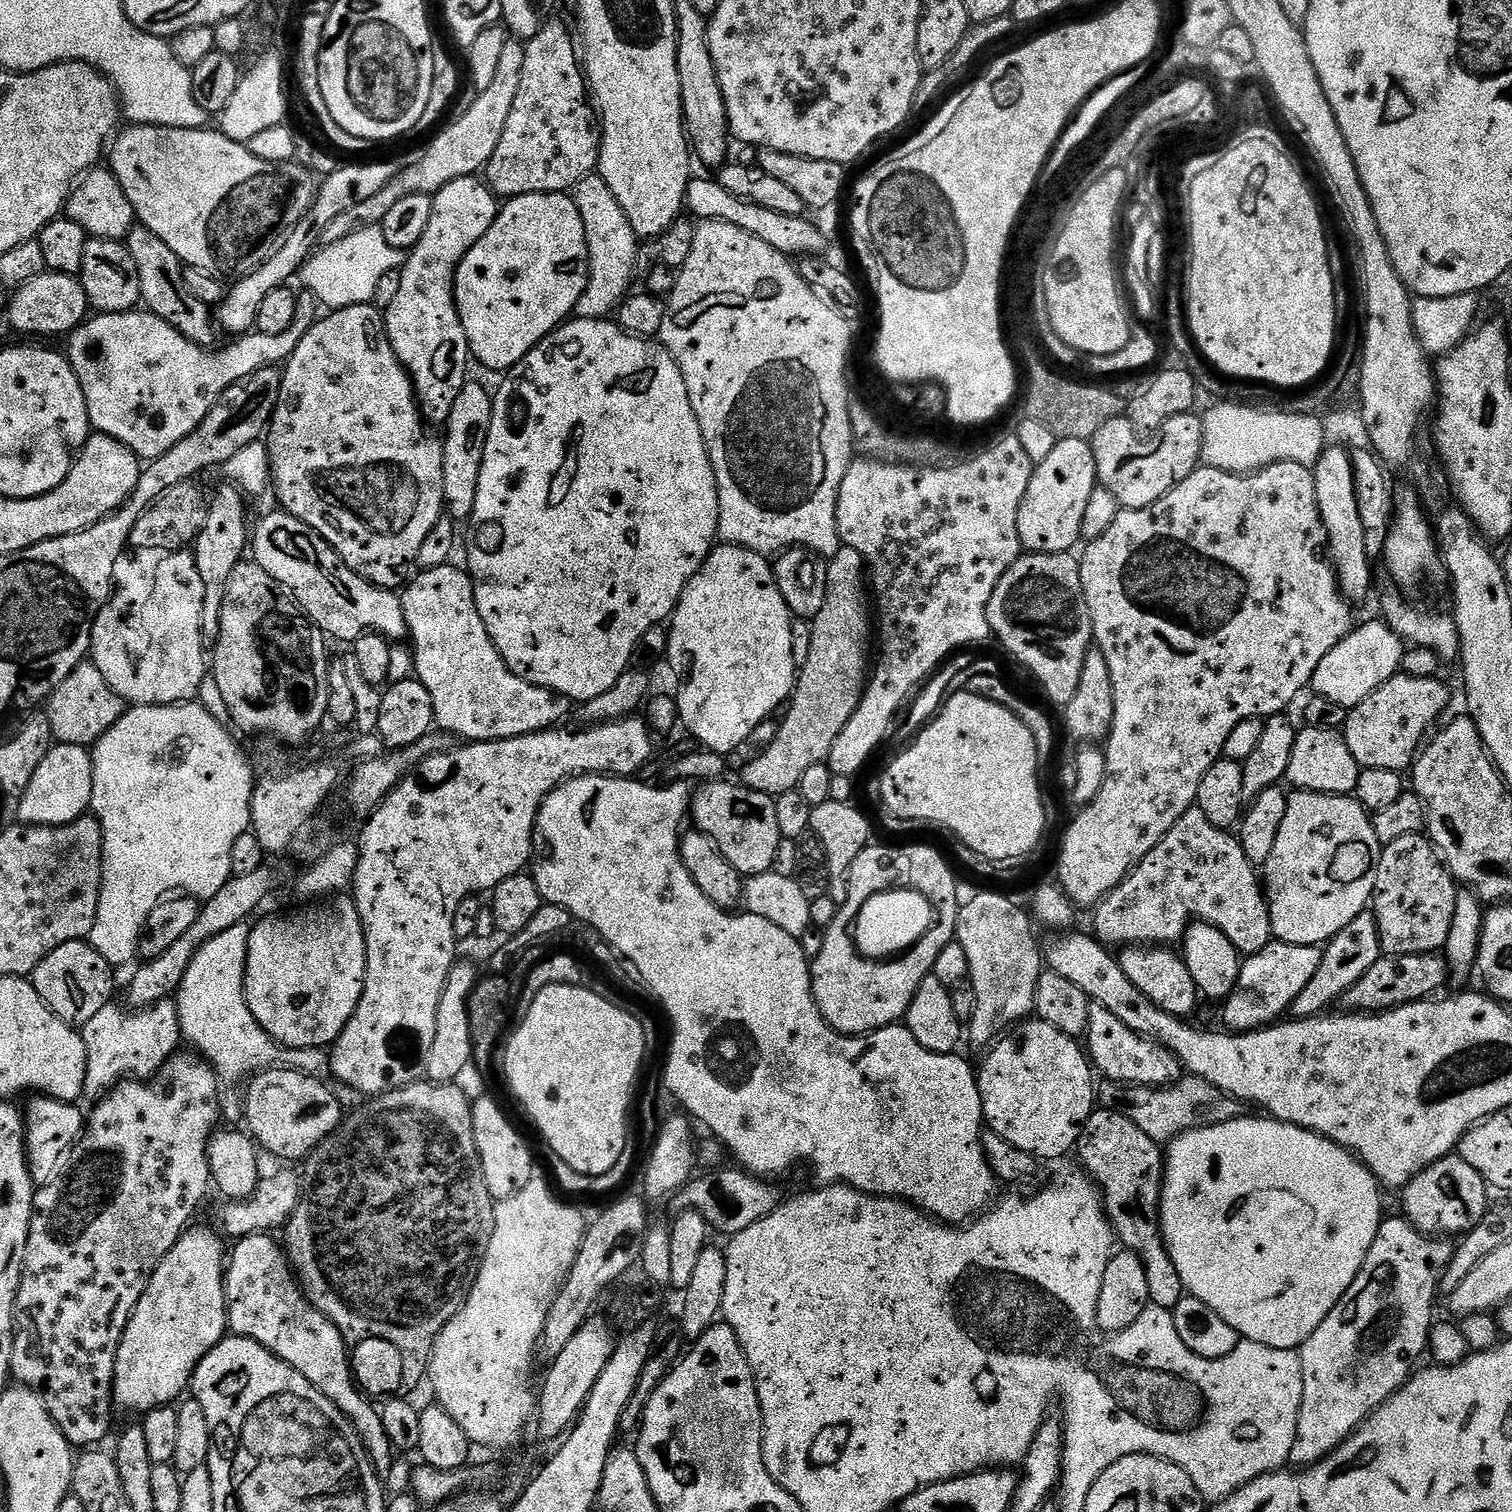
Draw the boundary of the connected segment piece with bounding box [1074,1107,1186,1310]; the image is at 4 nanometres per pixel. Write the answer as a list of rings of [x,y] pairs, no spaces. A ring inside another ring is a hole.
[[[1097,1107],[1080,1131],[1075,1155],[1080,1155],[1079,1167],[1091,1176],[1100,1189],[1104,1213],[1112,1223],[1117,1241],[1136,1255],[1146,1270],[1148,1302],[1154,1308],[1174,1309],[1186,1295],[1178,1266],[1170,1258],[1160,1230],[1160,1199],[1164,1185],[1164,1157],[1161,1145],[1142,1134],[1130,1118],[1109,1108]]]

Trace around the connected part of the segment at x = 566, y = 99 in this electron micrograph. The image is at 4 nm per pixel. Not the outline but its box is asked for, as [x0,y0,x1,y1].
[486,19,602,198]

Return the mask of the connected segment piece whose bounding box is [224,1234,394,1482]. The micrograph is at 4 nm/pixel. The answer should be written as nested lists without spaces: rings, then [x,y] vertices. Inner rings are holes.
[[[253,1234],[231,1245],[224,1273],[224,1293],[228,1303],[228,1327],[237,1336],[245,1336],[270,1350],[282,1362],[286,1362],[314,1390],[318,1390],[349,1422],[356,1427],[360,1440],[372,1459],[372,1465],[381,1481],[392,1476],[394,1449],[386,1438],[386,1426],[382,1426],[380,1408],[361,1392],[352,1375],[350,1349],[344,1343],[344,1335],[315,1308],[304,1295],[285,1249],[272,1241],[268,1234]],[[372,1403],[372,1404],[371,1404]]]

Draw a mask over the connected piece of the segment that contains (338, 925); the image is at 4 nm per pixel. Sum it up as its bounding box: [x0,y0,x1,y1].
[244,894,366,1049]

